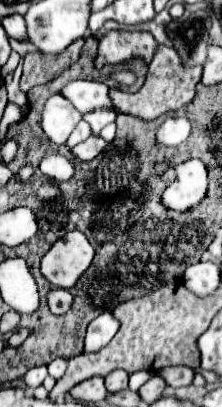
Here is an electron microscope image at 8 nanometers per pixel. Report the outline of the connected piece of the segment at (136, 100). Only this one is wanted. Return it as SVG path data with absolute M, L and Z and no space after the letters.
M160 45L158 53L150 61L148 75L146 75L146 81L140 87L140 91L124 93L124 91L118 91L118 89L110 89L110 97L112 97L118 111L130 113L130 115L136 115L136 117L142 117L142 119L154 119L154 117L160 117L166 111L176 111L176 109L184 107L186 103L190 103L192 97L194 97L194 87L200 81L200 75L202 75L202 67L184 69L178 53L172 47Z

